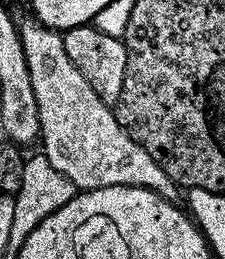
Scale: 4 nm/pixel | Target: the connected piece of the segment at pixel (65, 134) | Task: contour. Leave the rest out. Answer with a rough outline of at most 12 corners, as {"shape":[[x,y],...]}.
{"shape":[[18,26],[38,141],[77,190],[129,185],[176,201],[70,63],[63,36]]}

